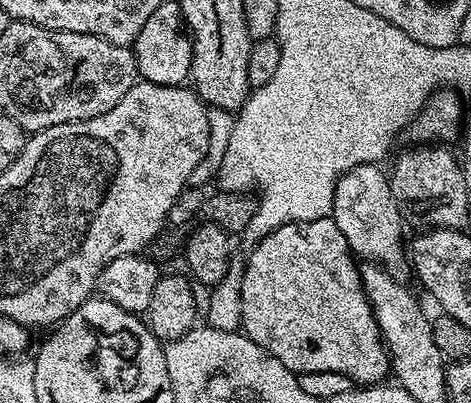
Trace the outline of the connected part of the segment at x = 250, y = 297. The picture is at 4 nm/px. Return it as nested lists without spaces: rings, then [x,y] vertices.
[[[332,216],[287,223],[271,231],[248,252],[241,299],[241,329],[245,336],[298,375],[307,371],[339,371],[339,375],[347,375],[361,387],[384,382],[390,376],[389,352],[365,294],[358,262],[347,239],[343,239],[343,231],[335,227]]]

